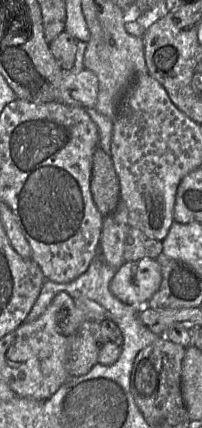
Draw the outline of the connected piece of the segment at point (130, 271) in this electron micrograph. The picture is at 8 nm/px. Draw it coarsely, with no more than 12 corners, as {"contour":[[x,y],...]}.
{"contour":[[161,259],[126,261],[111,293],[147,306],[162,281]]}

